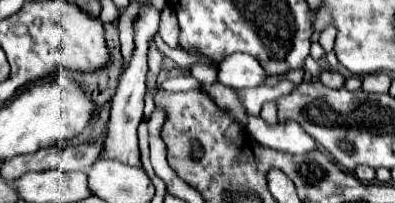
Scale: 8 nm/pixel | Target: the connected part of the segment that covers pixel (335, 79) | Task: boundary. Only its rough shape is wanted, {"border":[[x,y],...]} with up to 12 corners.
{"border":[[335,70],[319,74],[321,82],[329,88],[343,88],[345,76]]}

